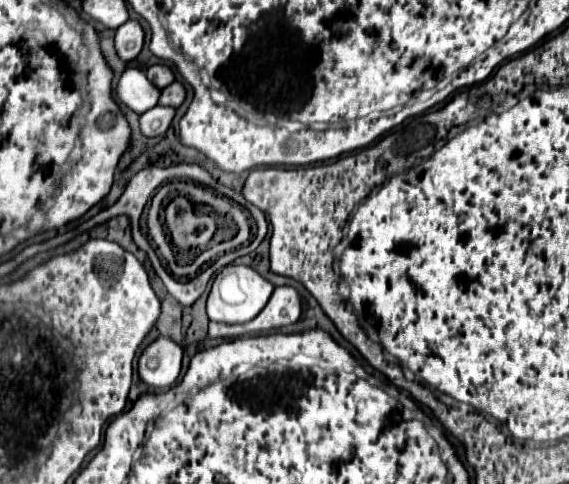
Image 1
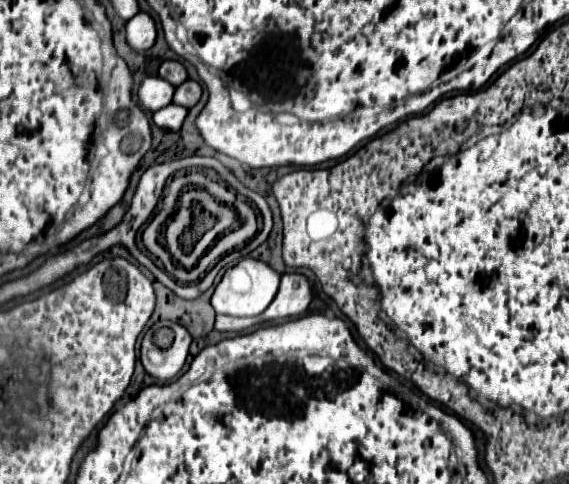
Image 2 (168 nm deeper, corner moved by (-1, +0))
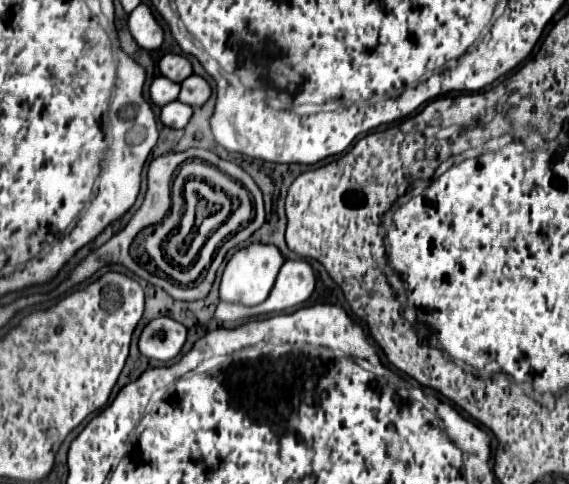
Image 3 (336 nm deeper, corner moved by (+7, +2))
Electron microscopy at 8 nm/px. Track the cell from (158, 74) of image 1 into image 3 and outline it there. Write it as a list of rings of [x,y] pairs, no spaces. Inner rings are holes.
[[[174,53],[164,55],[160,59],[158,67],[160,67],[160,73],[164,77],[168,77],[170,81],[176,81],[176,83],[182,83],[186,77],[192,75],[192,63],[186,57],[174,55]]]

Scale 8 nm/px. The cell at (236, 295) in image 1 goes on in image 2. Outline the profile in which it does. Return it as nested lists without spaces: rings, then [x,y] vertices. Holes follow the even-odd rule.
[[[242,259],[238,265],[226,269],[222,281],[216,285],[212,295],[212,307],[220,315],[232,315],[232,317],[254,317],[260,315],[274,299],[280,285],[280,275],[270,269],[266,263],[256,259]]]

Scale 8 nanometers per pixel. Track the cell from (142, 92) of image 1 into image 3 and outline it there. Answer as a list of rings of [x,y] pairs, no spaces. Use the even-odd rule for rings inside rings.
[[[156,77],[150,85],[150,99],[160,107],[178,99],[178,93],[180,93],[180,83],[168,81],[166,77]]]

